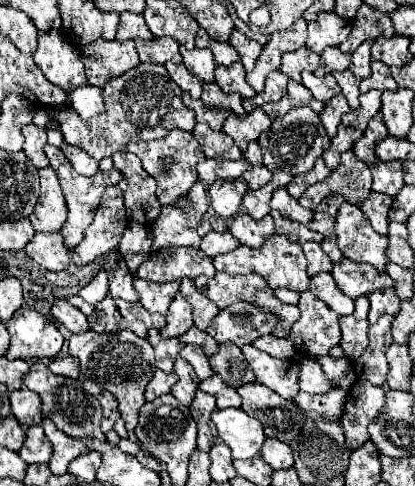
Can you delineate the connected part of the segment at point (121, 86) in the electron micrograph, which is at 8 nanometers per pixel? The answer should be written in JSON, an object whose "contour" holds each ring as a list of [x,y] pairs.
{"contour":[[[141,63],[135,69],[123,73],[121,77],[111,79],[103,87],[103,99],[105,113],[95,115],[89,121],[83,121],[73,109],[57,113],[53,111],[53,107],[45,107],[49,111],[49,117],[61,123],[63,137],[71,145],[87,151],[95,161],[113,155],[115,151],[119,151],[121,145],[127,145],[129,141],[161,139],[173,129],[193,131],[195,127],[195,113],[191,113],[191,109],[183,105],[183,91],[177,87],[175,81],[171,81],[163,65]]]}

